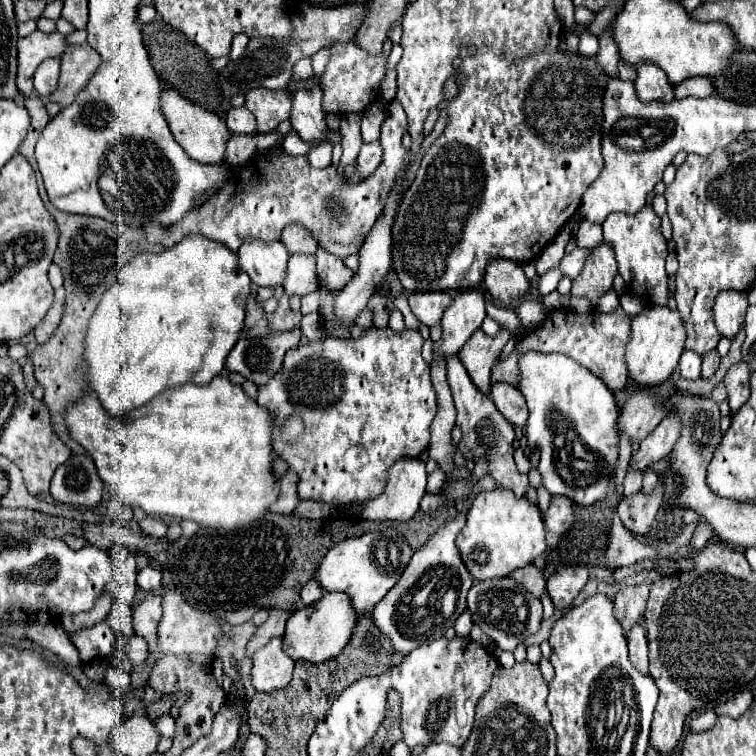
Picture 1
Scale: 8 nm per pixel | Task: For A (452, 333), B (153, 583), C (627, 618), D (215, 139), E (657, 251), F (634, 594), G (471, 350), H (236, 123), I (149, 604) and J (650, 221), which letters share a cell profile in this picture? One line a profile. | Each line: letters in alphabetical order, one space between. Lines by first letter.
A
B
C F
D
E J
G
H
I

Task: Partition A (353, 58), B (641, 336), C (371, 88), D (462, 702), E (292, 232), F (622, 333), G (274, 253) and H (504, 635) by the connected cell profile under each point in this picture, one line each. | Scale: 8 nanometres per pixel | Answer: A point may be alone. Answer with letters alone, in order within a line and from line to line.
A C
B
D
E
F
G
H

